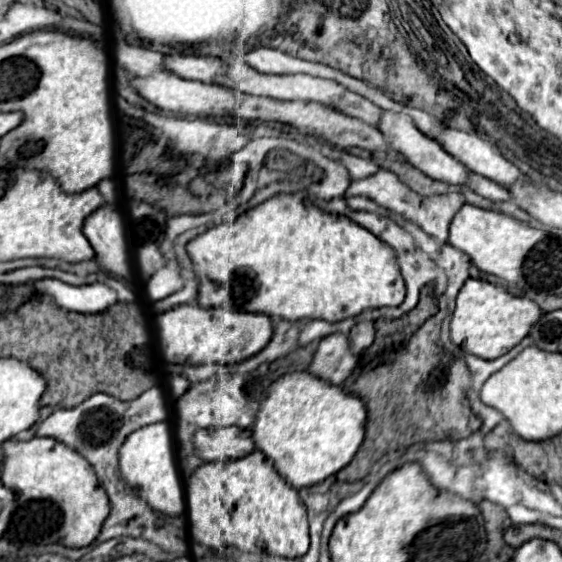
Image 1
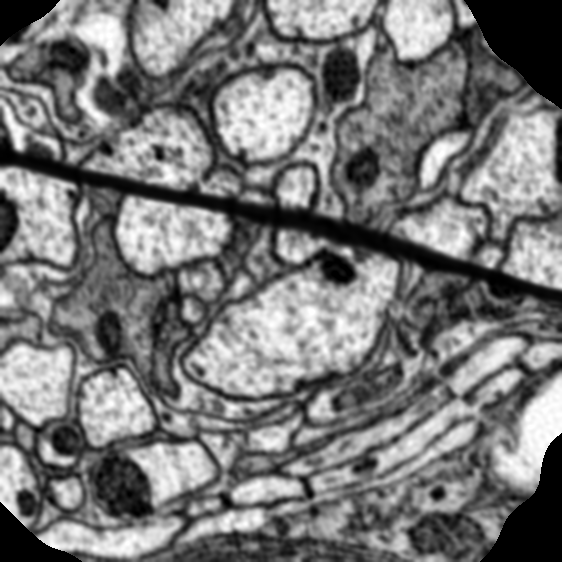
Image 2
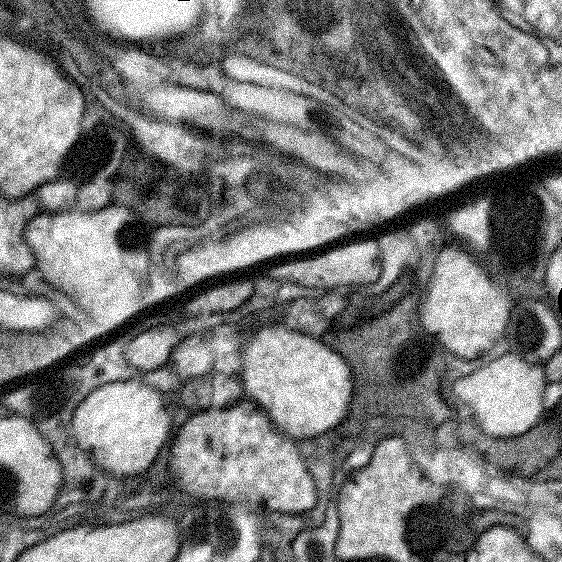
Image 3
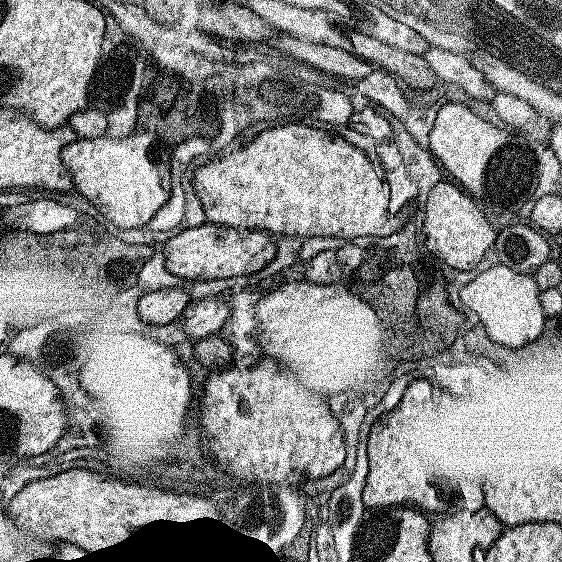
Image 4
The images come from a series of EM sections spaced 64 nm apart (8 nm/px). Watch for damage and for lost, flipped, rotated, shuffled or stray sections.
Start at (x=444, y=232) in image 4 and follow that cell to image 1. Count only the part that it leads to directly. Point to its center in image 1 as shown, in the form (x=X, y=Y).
(x=490, y=321)

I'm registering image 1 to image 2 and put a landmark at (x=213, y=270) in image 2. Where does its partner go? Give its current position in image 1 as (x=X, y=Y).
(x=314, y=362)

